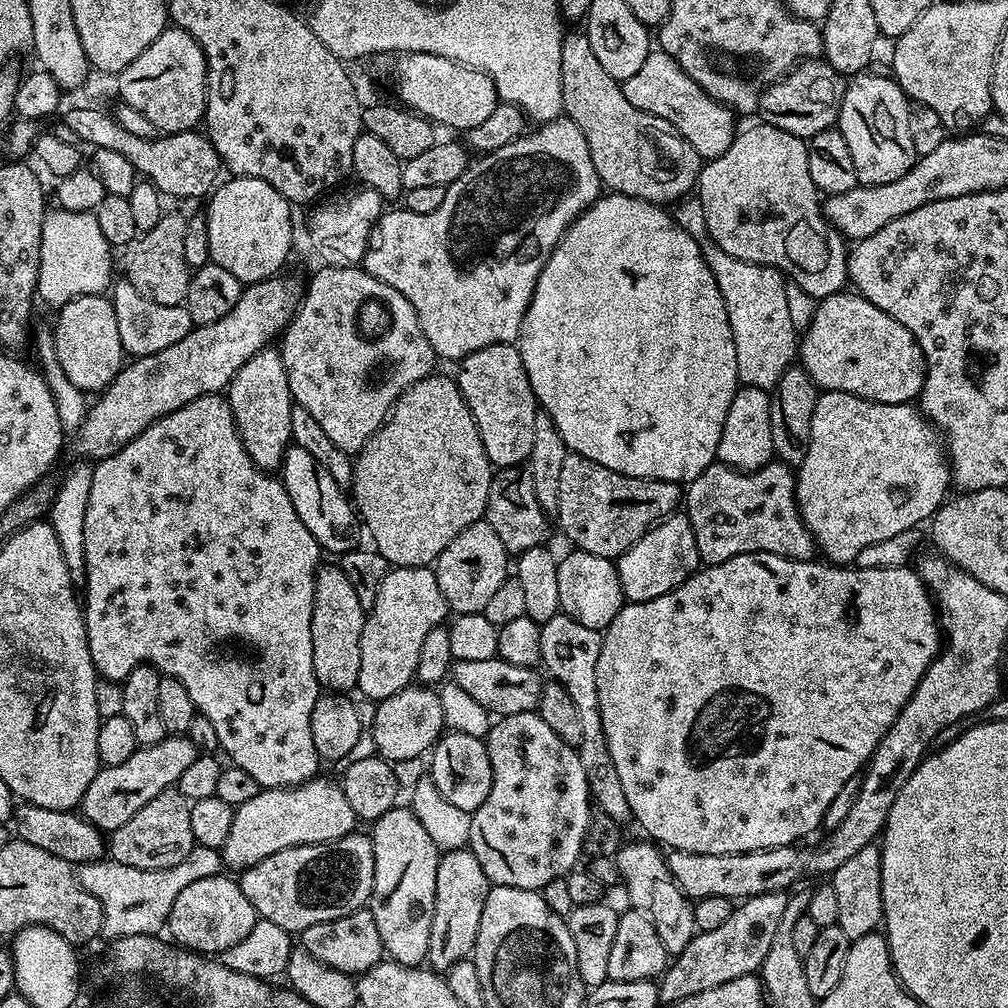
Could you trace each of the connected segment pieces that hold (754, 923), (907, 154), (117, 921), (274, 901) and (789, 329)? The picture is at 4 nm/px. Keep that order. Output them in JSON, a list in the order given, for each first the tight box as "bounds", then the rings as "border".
[{"bounds":[659,891,790,1006],"border":[[[783,891],[750,896],[733,907],[730,918],[726,918],[722,926],[715,930],[697,931],[689,945],[674,956],[659,977],[661,1005],[675,1006],[679,1000],[702,994],[702,990],[722,986],[722,982],[759,973],[766,954],[770,954],[774,934],[778,934],[778,922],[782,922],[782,914],[790,911],[788,895]]]},{"bounds":[838,74,918,186],"border":[[[856,74],[844,85],[844,97],[838,117],[838,127],[842,138],[846,138],[846,147],[854,161],[854,174],[861,185],[871,186],[894,182],[894,178],[902,178],[911,170],[918,159],[916,140],[912,137],[912,116],[908,113],[910,101],[903,90],[896,85],[891,75],[868,76],[869,74]]]},{"bounds":[77,845,224,940],"border":[[[196,845],[182,862],[162,870],[138,870],[123,866],[111,858],[101,858],[77,869],[79,884],[97,898],[103,908],[101,937],[113,940],[118,937],[157,935],[166,925],[174,901],[186,886],[198,878],[219,875],[224,868],[223,855],[215,848]]]},{"bounds":[238,832,374,934],"border":[[[351,832],[349,836],[332,840],[329,844],[303,844],[278,850],[278,854],[270,854],[270,858],[262,858],[262,862],[243,869],[238,883],[242,894],[250,898],[250,906],[254,906],[257,917],[282,926],[282,930],[299,934],[310,926],[318,926],[318,922],[330,922],[361,911],[371,901],[374,886],[374,846],[371,835],[364,833],[363,836],[362,832]]]},{"bounds":[674,194,798,389],"border":[[[689,194],[679,201],[674,208],[674,219],[702,250],[702,258],[706,258],[706,266],[714,274],[714,282],[718,282],[718,290],[722,290],[722,298],[726,302],[726,314],[730,318],[730,330],[734,334],[734,354],[738,354],[738,378],[746,388],[775,389],[782,374],[797,359],[798,330],[794,322],[790,322],[790,309],[786,303],[786,277],[783,272],[768,264],[746,262],[742,258],[734,258],[734,254],[726,254],[714,238],[710,238],[710,230],[706,226],[706,214],[702,210],[699,195]]]}]

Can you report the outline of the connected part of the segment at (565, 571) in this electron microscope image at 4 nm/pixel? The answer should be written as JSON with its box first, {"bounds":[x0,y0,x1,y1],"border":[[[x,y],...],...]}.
{"bounds":[558,550,624,629],"border":[[[571,550],[558,560],[558,602],[563,615],[582,622],[582,626],[606,629],[624,607],[624,591],[615,563],[598,554]]]}

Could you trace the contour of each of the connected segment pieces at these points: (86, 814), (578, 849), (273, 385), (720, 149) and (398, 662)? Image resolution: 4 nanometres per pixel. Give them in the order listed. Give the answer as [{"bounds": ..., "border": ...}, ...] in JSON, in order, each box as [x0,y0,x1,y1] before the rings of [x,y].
[{"bounds":[78,734,197,834],"border":[[[169,734],[162,742],[137,747],[136,752],[122,762],[122,766],[101,767],[81,798],[78,812],[102,833],[111,834],[118,830],[118,826],[130,822],[130,818],[134,818],[134,814],[150,802],[150,798],[158,798],[162,790],[179,785],[183,772],[189,768],[190,762],[196,760],[197,755],[196,744],[184,734]]]},{"bounds":[468,711,594,892],"border":[[[539,711],[499,717],[489,728],[486,743],[492,767],[492,785],[490,786],[490,794],[486,794],[486,802],[482,802],[482,806],[478,806],[478,810],[471,813],[472,821],[470,822],[470,838],[468,839],[470,851],[476,855],[478,862],[482,862],[482,870],[486,870],[489,885],[514,886],[531,892],[547,889],[551,880],[561,879],[577,867],[576,859],[584,852],[584,839],[594,815],[594,804],[590,799],[586,770],[582,770],[580,753],[573,745],[562,742],[562,738],[558,738],[558,734],[554,734],[554,730],[550,730],[550,726],[546,726],[546,722],[542,722]]]},{"bounds":[226,347,294,470],"border":[[[279,347],[264,348],[254,354],[250,362],[242,365],[227,386],[226,399],[252,461],[265,470],[279,469],[292,444],[290,414],[294,407],[290,382],[286,378],[286,366],[280,357]]]},{"bounds":[622,50,738,161],"border":[[[659,50],[649,51],[646,62],[642,62],[642,67],[631,78],[622,81],[622,87],[630,106],[638,106],[638,110],[646,110],[671,124],[674,131],[690,142],[690,146],[694,146],[705,161],[726,154],[732,139],[738,134],[737,117],[732,109],[710,98],[710,94],[706,94],[706,90],[702,90],[694,78],[685,74],[670,54]]]},{"bounds":[356,567,449,702],"border":[[[389,567],[362,626],[362,663],[358,666],[356,683],[358,692],[371,702],[379,702],[409,687],[416,675],[422,642],[426,642],[432,630],[441,627],[449,616],[448,603],[446,598],[442,598],[442,590],[438,590],[438,578],[431,567]]]}]

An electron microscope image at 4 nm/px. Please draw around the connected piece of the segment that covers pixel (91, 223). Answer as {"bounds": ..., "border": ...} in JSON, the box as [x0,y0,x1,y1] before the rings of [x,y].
{"bounds":[36,209,114,308],"border":[[[53,209],[45,213],[43,220],[36,291],[39,299],[59,308],[76,297],[101,295],[108,290],[114,250],[103,237],[95,213]]]}

